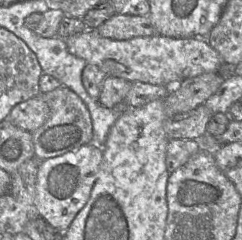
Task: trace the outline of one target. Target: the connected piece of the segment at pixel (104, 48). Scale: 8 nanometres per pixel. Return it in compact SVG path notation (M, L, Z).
M95 29L86 30L65 40L71 54L82 58L86 63L97 65L107 76L115 76L130 82L143 82L173 88L182 81L195 76L220 72L225 63L219 53L211 47L207 39L201 37L175 38L163 35L134 37L128 40L112 40L100 36Z

